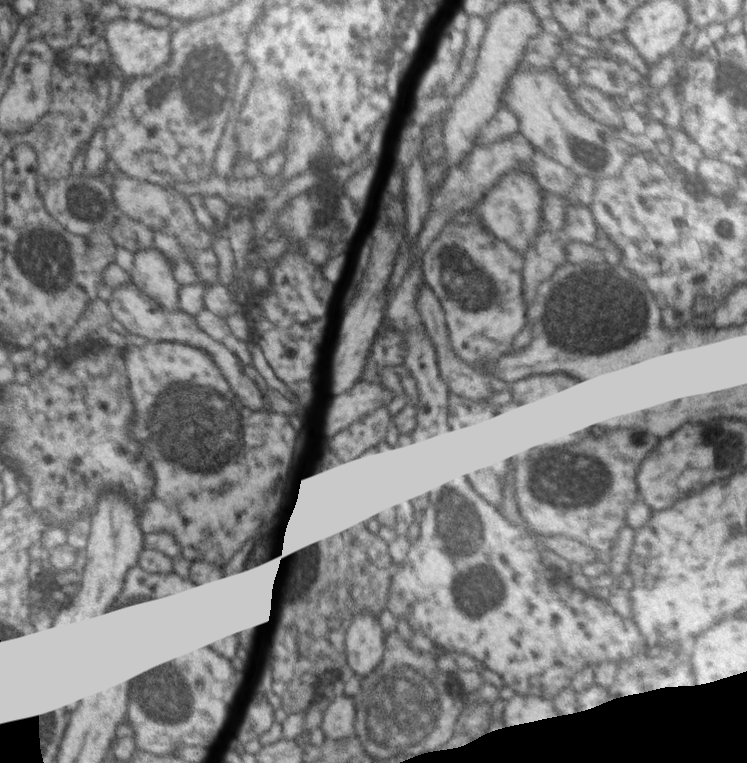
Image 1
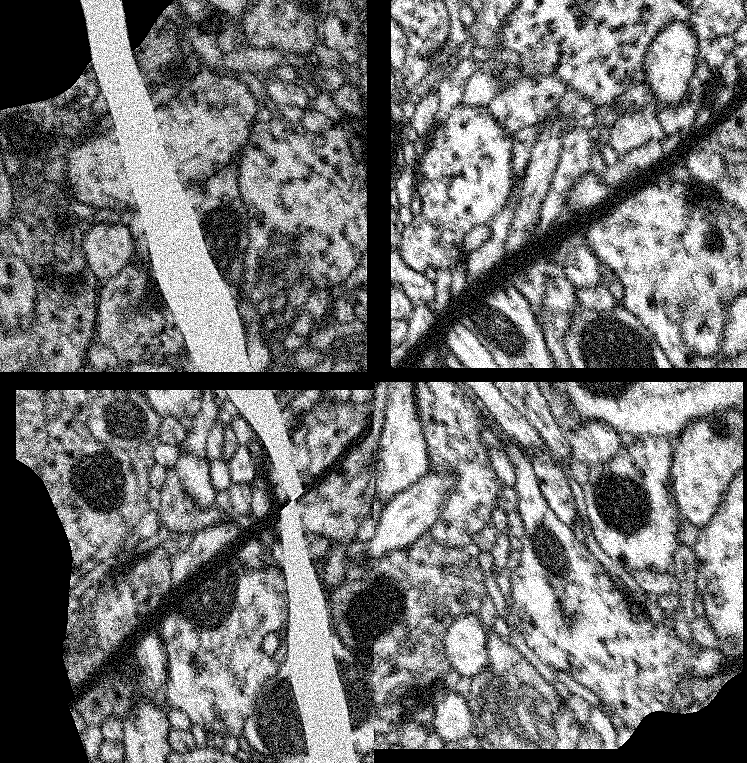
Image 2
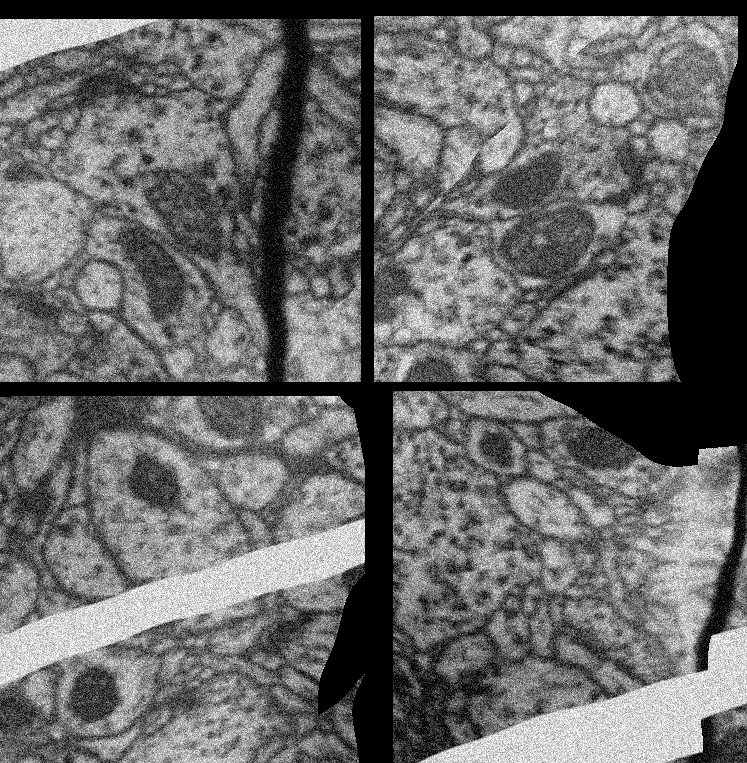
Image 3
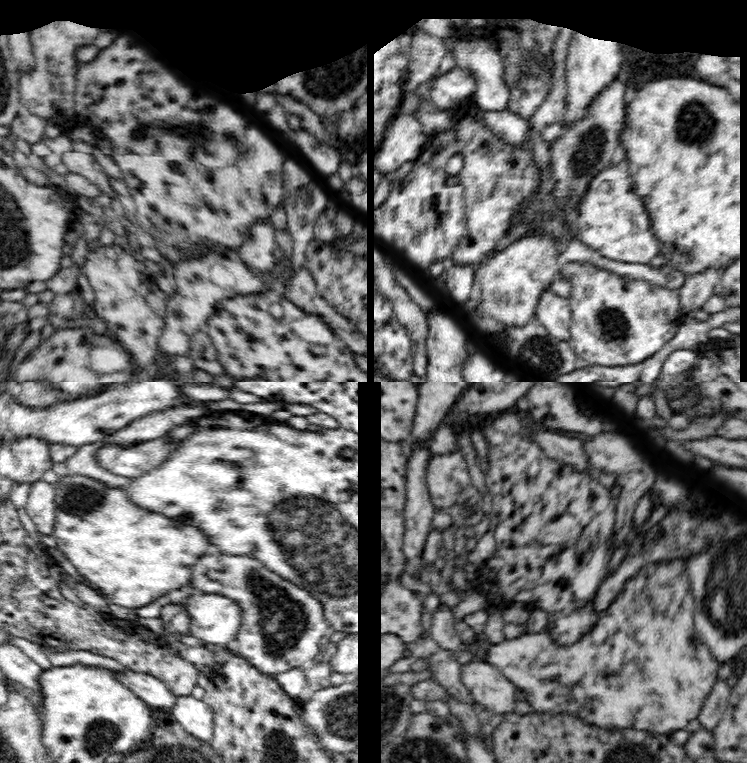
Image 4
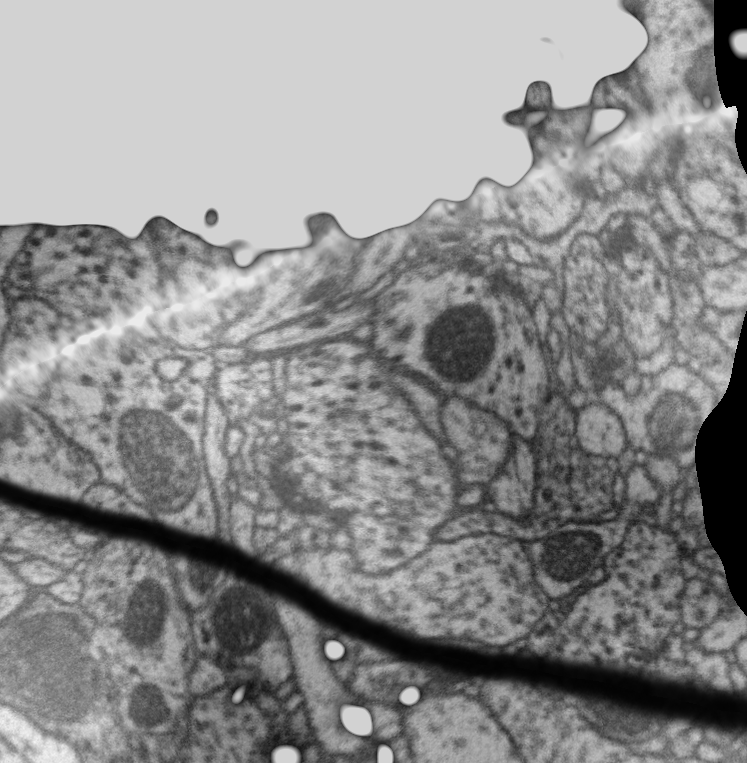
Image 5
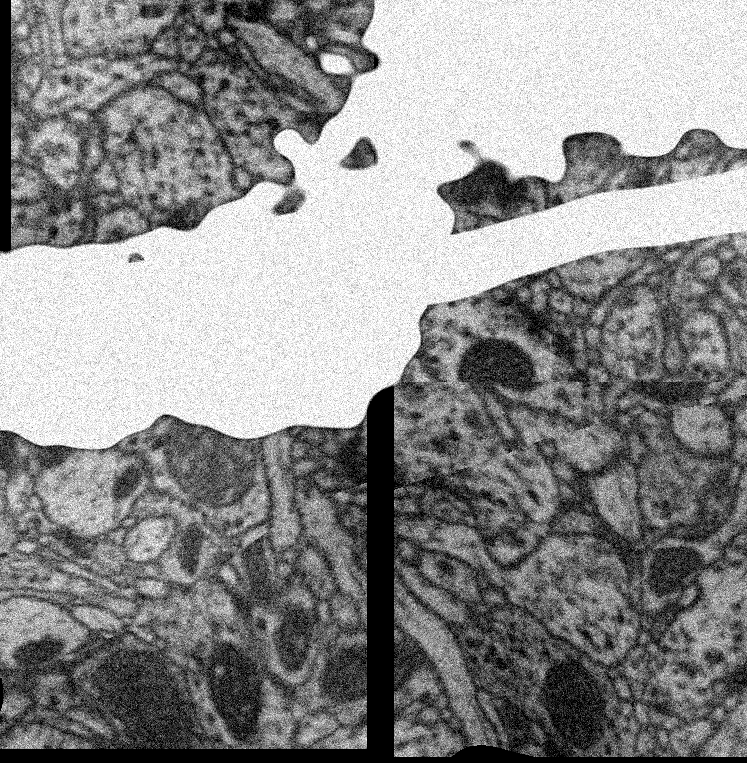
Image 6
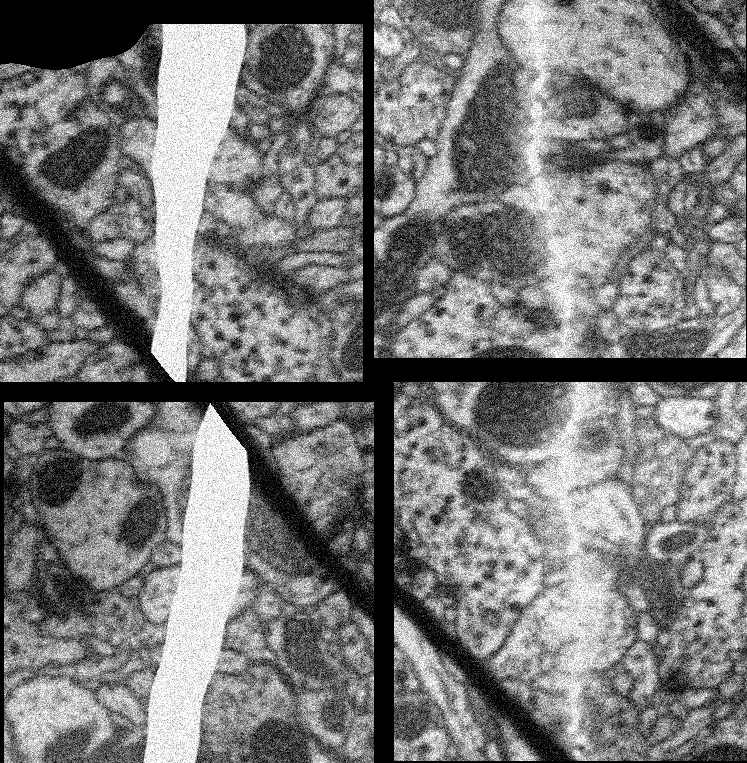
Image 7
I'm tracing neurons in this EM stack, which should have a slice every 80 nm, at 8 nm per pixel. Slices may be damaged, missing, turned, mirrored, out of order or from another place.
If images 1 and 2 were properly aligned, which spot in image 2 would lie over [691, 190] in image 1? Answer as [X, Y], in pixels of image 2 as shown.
[681, 197]

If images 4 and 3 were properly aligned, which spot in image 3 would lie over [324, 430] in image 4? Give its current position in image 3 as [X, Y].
[175, 89]

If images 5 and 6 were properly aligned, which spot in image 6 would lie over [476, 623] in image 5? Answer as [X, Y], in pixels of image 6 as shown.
[586, 641]

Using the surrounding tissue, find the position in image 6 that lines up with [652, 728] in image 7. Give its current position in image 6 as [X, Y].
[640, 733]

